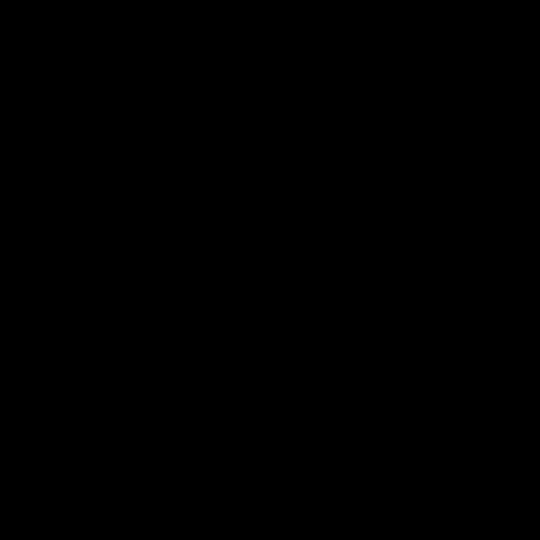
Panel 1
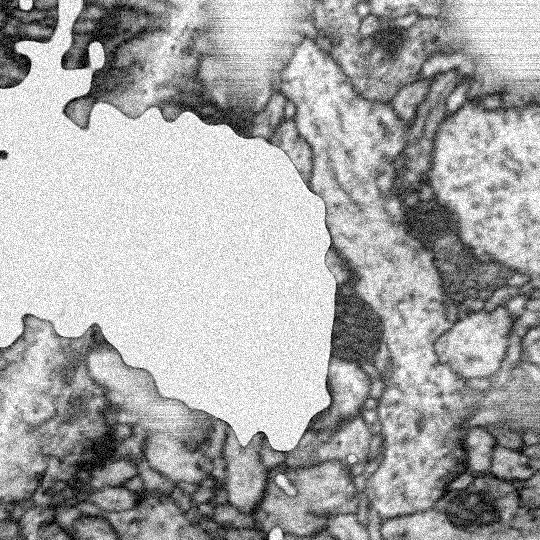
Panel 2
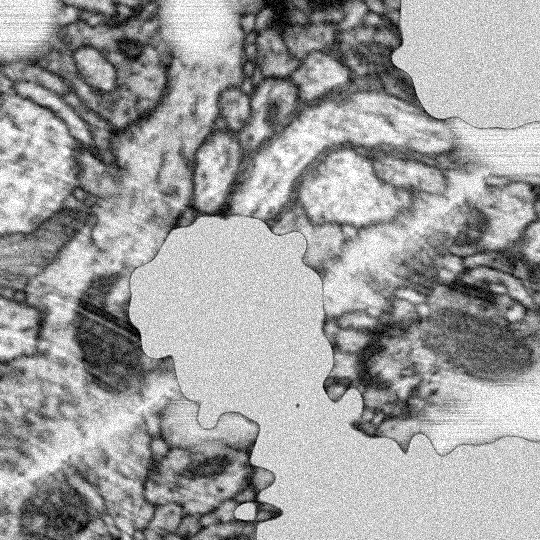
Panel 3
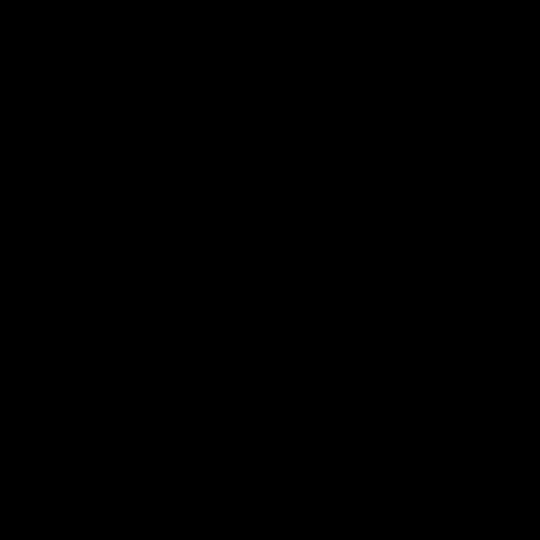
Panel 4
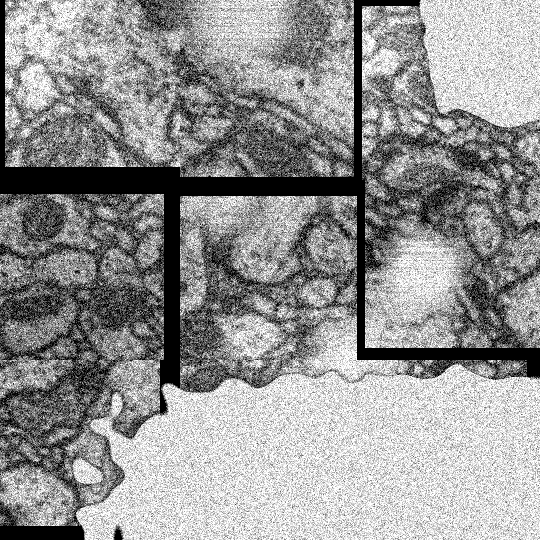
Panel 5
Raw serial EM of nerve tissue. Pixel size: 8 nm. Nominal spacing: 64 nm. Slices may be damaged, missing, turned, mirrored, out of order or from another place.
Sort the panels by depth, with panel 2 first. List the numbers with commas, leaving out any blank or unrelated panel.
2, 3, 5

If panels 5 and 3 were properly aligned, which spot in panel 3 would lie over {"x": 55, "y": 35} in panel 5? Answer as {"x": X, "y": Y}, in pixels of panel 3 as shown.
{"x": 2, "y": 429}

